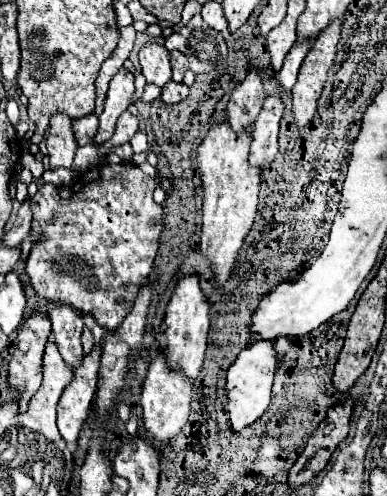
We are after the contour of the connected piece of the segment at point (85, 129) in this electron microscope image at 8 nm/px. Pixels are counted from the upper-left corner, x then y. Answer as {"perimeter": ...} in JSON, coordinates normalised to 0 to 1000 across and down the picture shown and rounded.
{"perimeter":[[[243,226],[233,234],[212,234],[207,242],[191,242],[191,270],[207,294],[233,290],[248,266],[253,266],[253,234]]]}

